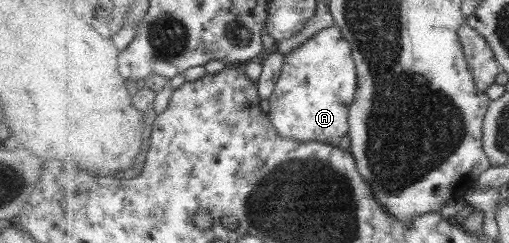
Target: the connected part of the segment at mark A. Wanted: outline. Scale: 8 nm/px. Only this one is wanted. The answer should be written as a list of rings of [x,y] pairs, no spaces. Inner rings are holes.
[[[336,24],[323,29],[315,36],[305,41],[286,56],[283,75],[277,83],[275,94],[270,99],[272,102],[269,113],[277,130],[295,141],[325,142],[336,144],[341,138],[351,132],[350,112],[357,101],[359,90],[359,74],[352,42],[345,38],[344,31]]]

